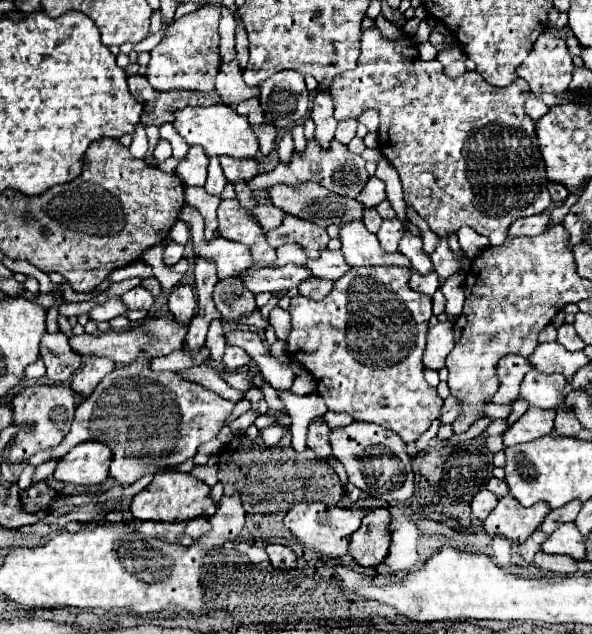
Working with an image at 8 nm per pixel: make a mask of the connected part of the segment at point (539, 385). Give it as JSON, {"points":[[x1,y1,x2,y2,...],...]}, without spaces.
{"points":[[529,370,521,382,519,398,529,406,557,408,563,402,565,386,567,378,563,374,541,374,537,370]]}

